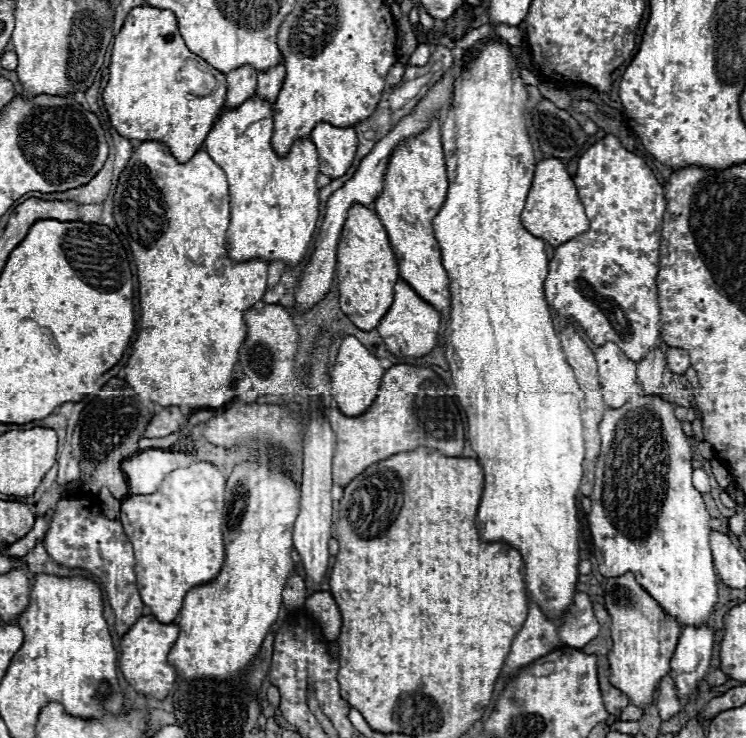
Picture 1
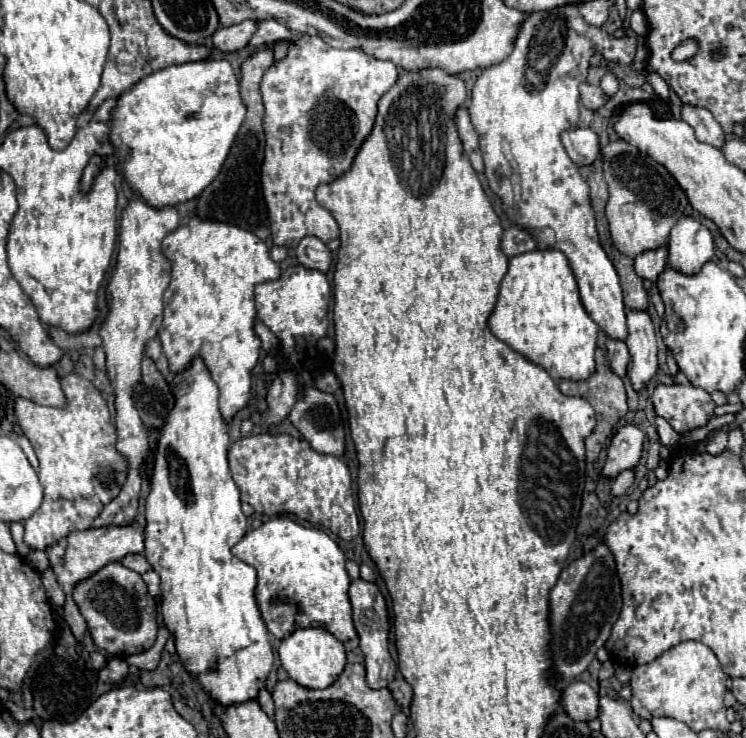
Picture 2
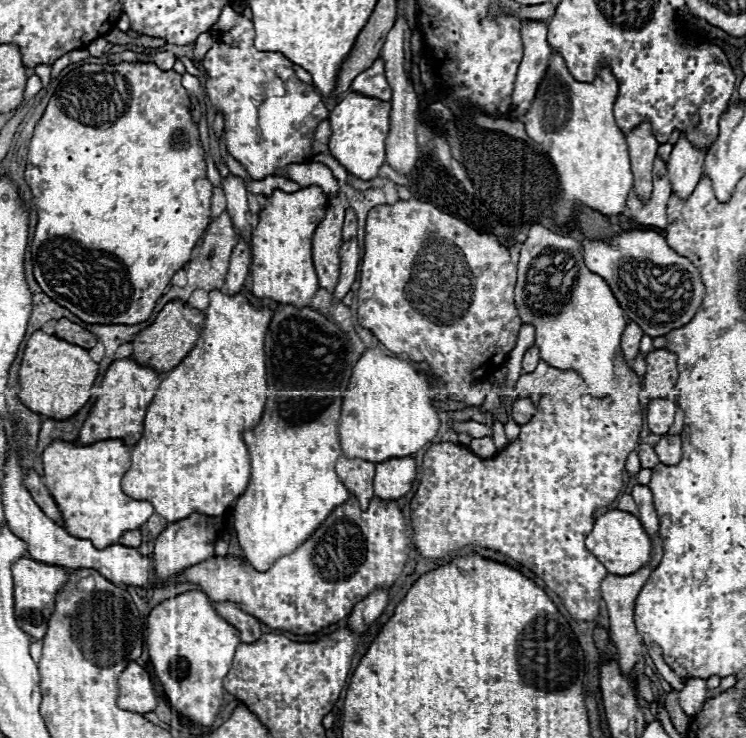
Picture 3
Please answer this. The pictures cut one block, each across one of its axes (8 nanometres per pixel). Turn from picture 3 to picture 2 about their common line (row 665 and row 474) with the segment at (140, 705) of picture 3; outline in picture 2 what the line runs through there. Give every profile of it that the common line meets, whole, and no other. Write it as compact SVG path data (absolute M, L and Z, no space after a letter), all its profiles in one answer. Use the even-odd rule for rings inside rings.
M132 198L122 210L120 220L120 248L116 266L112 270L106 294L108 294L108 314L100 326L102 348L106 352L108 378L116 392L116 448L122 456L128 458L130 470L128 480L110 504L104 506L100 516L93 522L94 528L104 526L122 526L130 524L138 512L138 494L140 494L140 476L138 468L148 454L148 438L142 428L140 416L132 404L132 388L140 380L140 360L144 354L144 344L158 334L162 324L162 294L170 284L172 262L162 252L162 240L180 224L180 216L174 206L154 208L142 198Z

